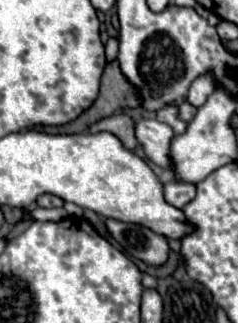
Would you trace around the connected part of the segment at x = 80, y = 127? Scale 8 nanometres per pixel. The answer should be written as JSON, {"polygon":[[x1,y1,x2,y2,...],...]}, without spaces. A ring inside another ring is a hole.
{"polygon":[[113,61,107,63,105,67,97,101,75,121,61,127,51,127,51,133,85,133,89,125,107,119,109,115,115,115,125,107,137,107,137,105,139,105,137,89,123,77,123,73,119,71,119,63]]}

